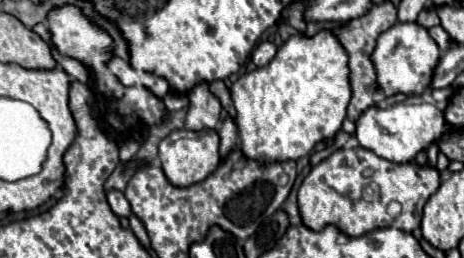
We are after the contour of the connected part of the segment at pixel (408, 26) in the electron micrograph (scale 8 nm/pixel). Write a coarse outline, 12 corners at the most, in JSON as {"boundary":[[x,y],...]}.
{"boundary":[[419,23],[379,35],[371,63],[385,97],[431,91],[441,59]]}

